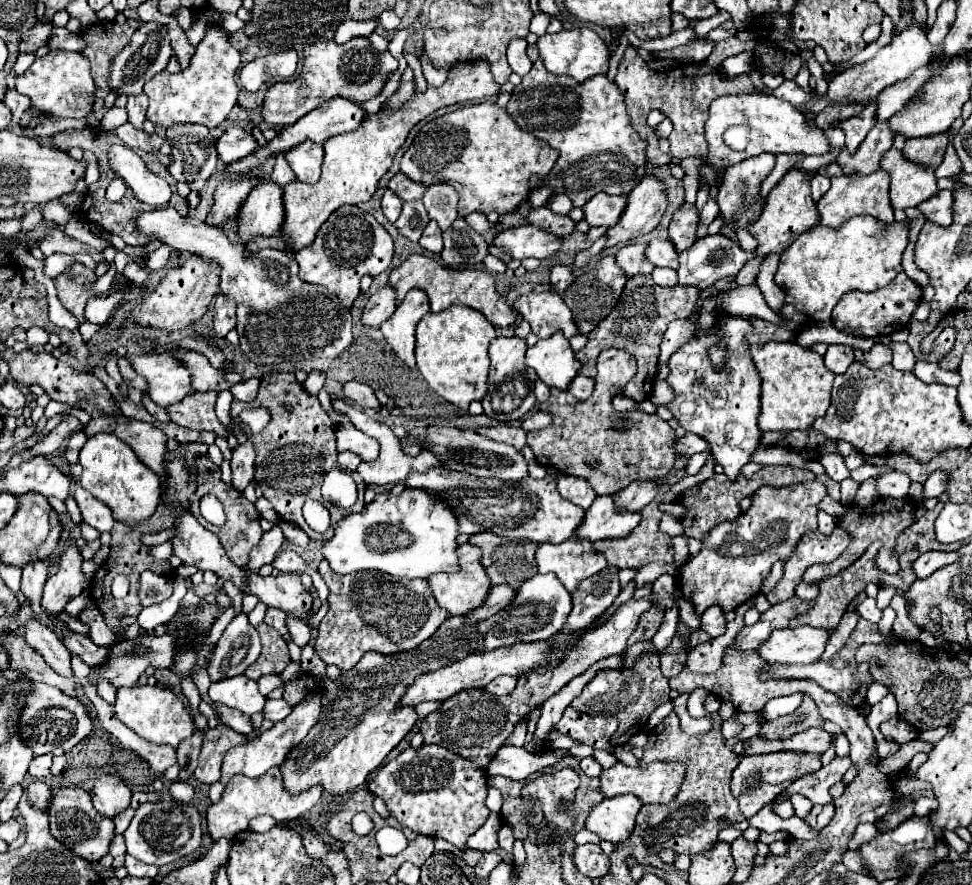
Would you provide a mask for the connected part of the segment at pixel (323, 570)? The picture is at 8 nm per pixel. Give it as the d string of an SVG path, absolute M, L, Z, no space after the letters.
M327 561L319 563L319 573L329 587L331 607L319 625L315 649L327 665L337 665L341 671L355 667L363 653L371 649L383 655L415 649L423 639L429 639L449 615L437 605L427 579L399 579L379 571L337 575Z

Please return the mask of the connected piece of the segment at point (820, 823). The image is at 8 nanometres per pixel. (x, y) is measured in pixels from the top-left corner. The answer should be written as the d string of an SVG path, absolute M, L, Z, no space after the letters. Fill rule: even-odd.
M813 805L811 813L805 817L805 823L811 829L823 829L831 821L833 815L835 815L835 807L833 805Z

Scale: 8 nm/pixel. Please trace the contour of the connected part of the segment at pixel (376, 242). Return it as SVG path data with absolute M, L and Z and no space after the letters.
M343 205L335 211L325 225L319 229L315 241L295 253L299 263L299 277L307 283L317 283L333 291L343 307L351 309L353 301L359 297L359 281L363 275L383 273L393 259L393 239L377 223L377 219L355 205Z

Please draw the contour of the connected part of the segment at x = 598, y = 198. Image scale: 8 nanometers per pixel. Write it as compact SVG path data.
M599 193L599 195L595 195L595 199L591 199L583 207L585 221L593 227L599 227L599 225L613 227L621 219L625 205L627 205L627 195L613 197L613 195L607 195L607 193Z

